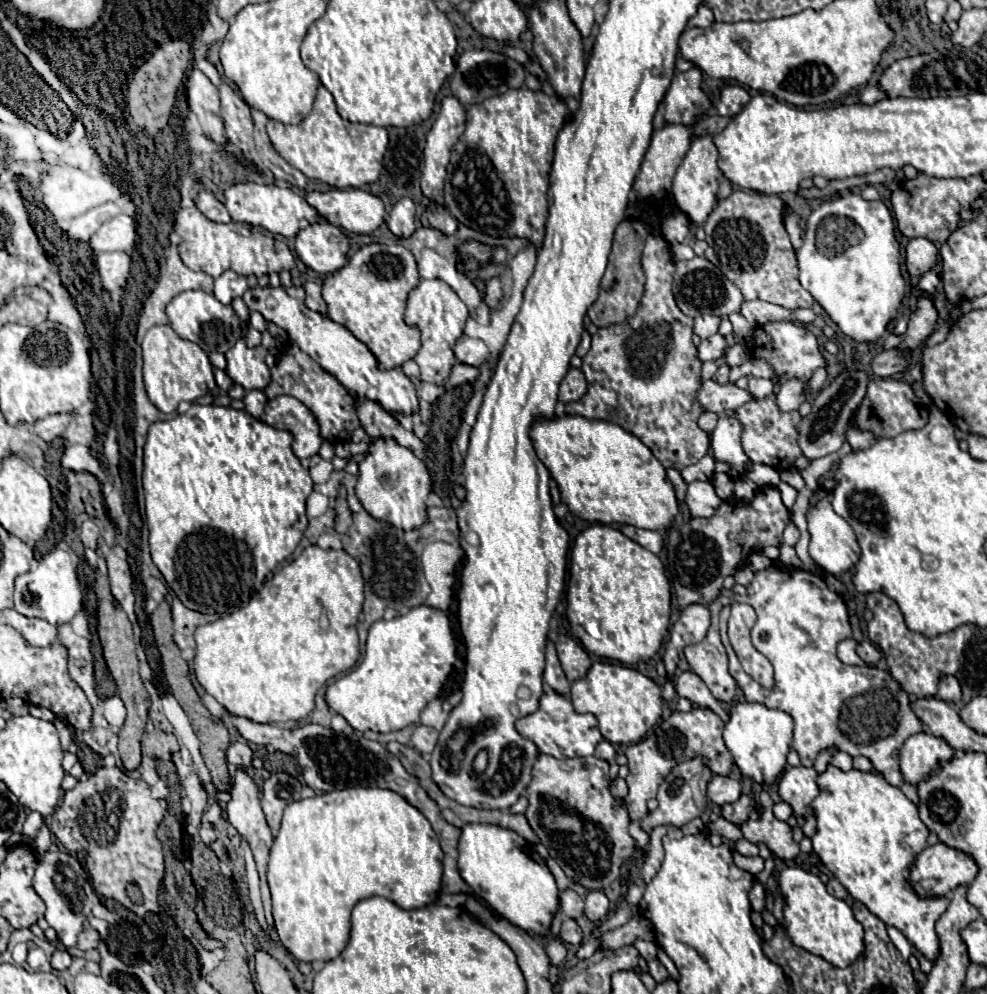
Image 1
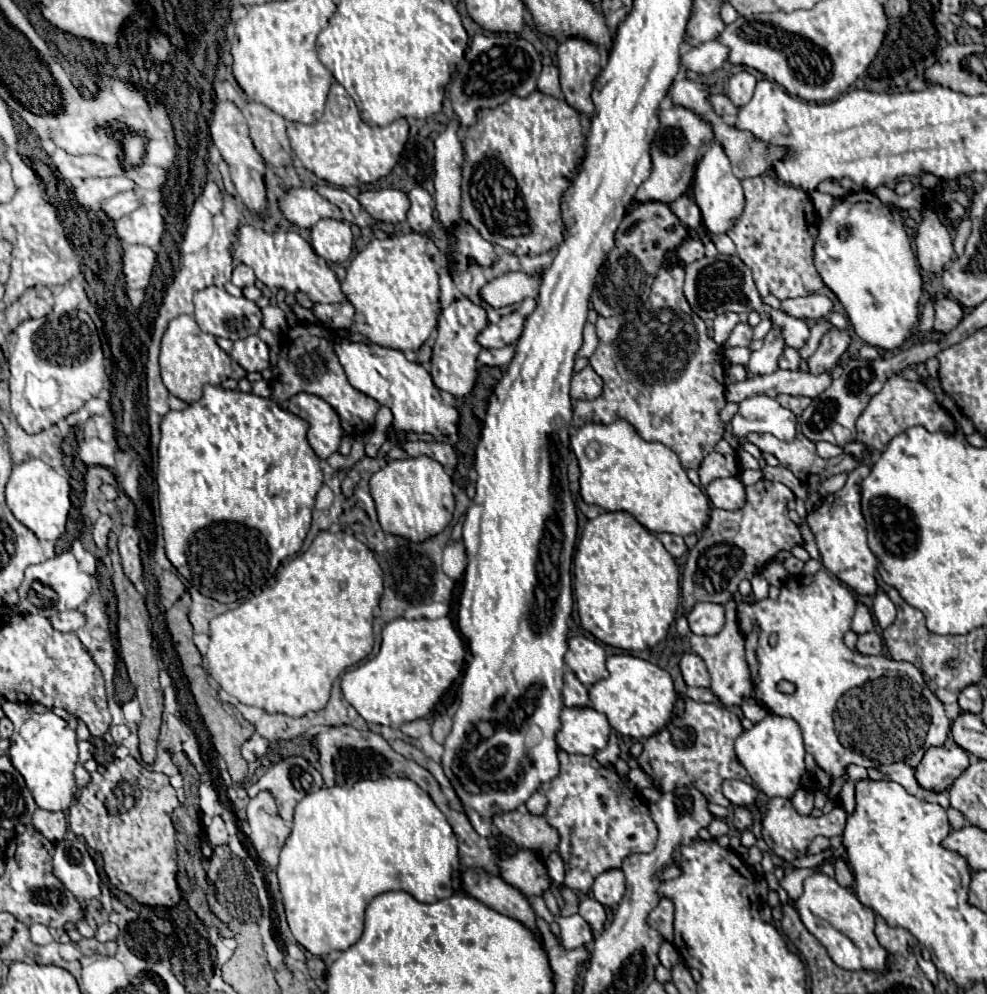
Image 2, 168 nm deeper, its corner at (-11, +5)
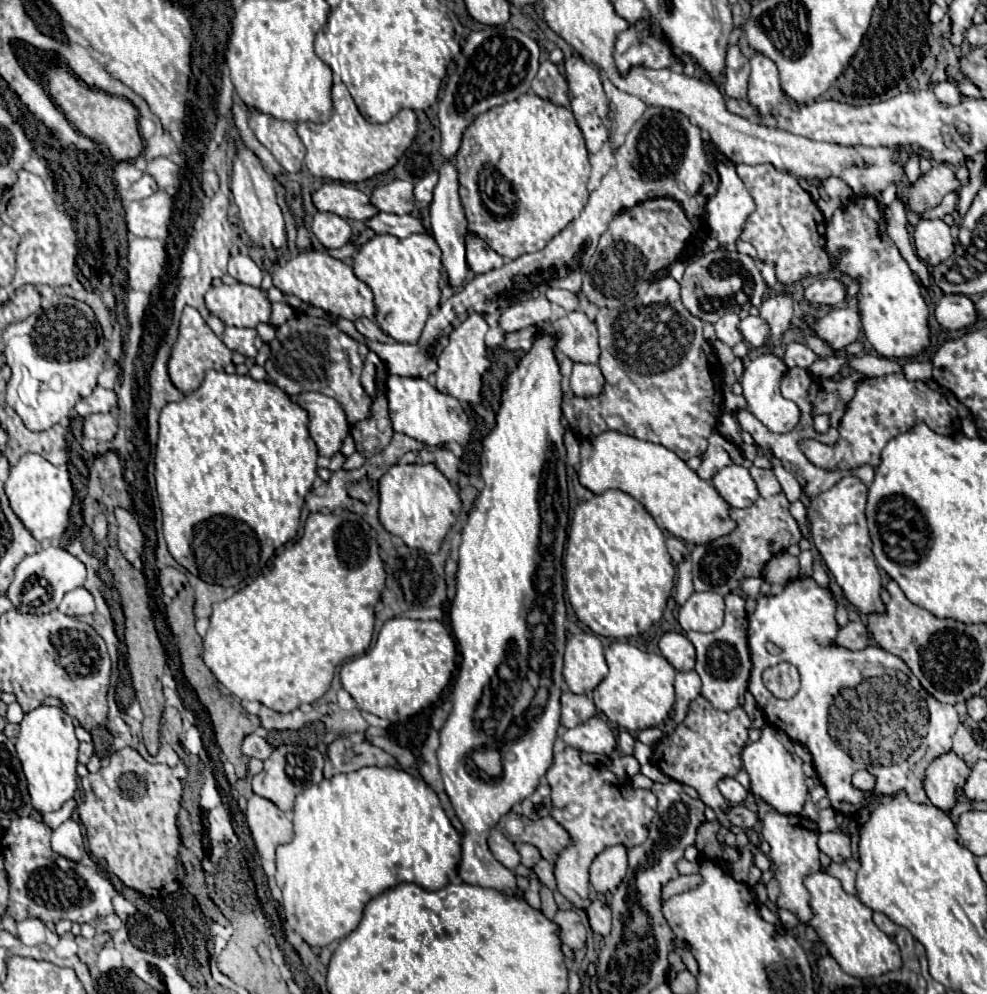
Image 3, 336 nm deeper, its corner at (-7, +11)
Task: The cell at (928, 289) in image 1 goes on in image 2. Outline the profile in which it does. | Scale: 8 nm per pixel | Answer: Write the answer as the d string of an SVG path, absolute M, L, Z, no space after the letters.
M965 217L965 219L961 219L959 225L957 225L957 235L955 235L955 241L953 241L953 245L955 245L955 255L957 255L957 257L963 255L965 241L967 241L969 233L971 233L971 219Z

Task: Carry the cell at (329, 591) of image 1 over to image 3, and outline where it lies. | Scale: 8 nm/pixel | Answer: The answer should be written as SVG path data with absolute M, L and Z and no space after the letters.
M311 513L307 517L307 523L305 523L305 533L303 537L281 549L275 561L273 561L271 570L262 574L251 585L243 587L241 591L237 591L233 597L221 601L221 603L215 603L213 605L213 613L211 613L211 625L207 629L207 635L203 637L203 661L205 665L211 669L211 673L217 677L219 683L223 683L231 695L235 695L237 699L245 699L245 701L259 701L263 703L265 707L273 709L273 711L279 711L279 713L291 713L293 709L297 709L299 705L303 703L315 703L317 699L321 699L327 689L331 687L331 681L333 681L333 671L339 663L343 663L345 659L351 659L355 655L363 655L365 649L369 647L371 643L371 635L373 635L373 623L375 623L375 603L379 601L381 597L381 591L385 587L385 569L383 569L383 561L379 557L379 551L377 551L377 539L375 539L375 531L363 521L363 517L355 515L355 513L345 513L345 519L343 519L343 513Z

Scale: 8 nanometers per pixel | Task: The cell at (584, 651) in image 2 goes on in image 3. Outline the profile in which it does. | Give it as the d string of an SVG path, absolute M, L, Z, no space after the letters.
M579 633L567 639L563 677L573 693L591 693L607 675L603 645L593 633Z

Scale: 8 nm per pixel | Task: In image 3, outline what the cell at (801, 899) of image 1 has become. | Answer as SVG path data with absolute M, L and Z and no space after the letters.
M819 871L807 875L803 883L811 895L809 905L813 917L809 919L809 925L817 931L821 943L845 973L853 977L877 977L901 967L899 947L881 929L875 927L875 923L871 921L873 911L865 907L855 895L845 893L835 877Z

